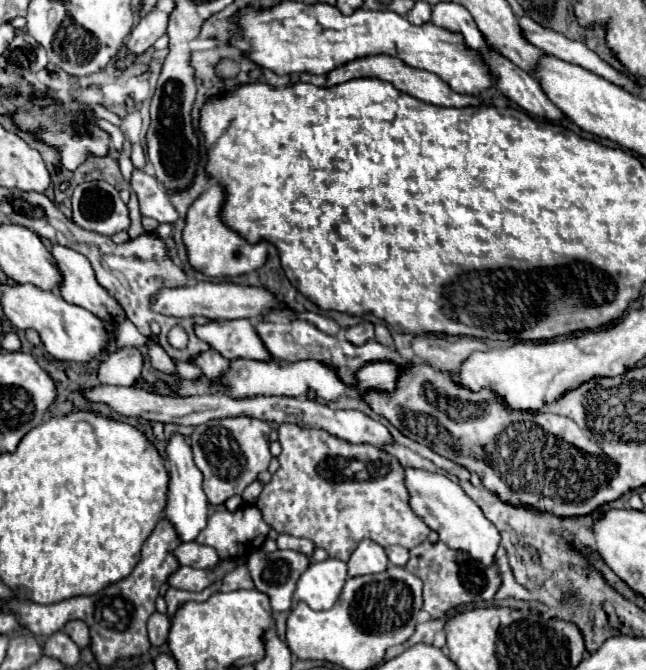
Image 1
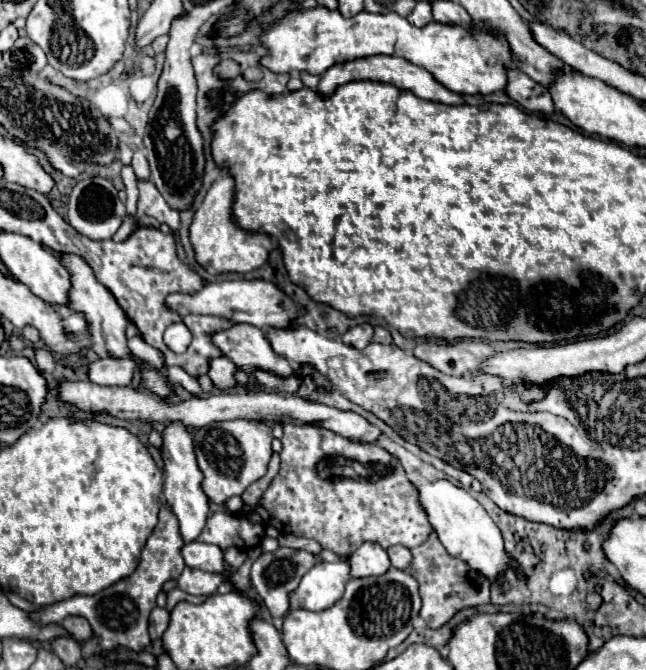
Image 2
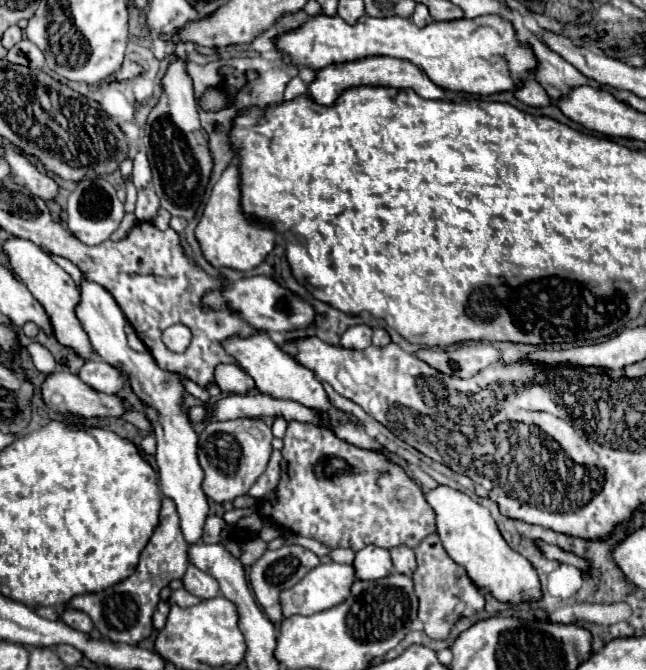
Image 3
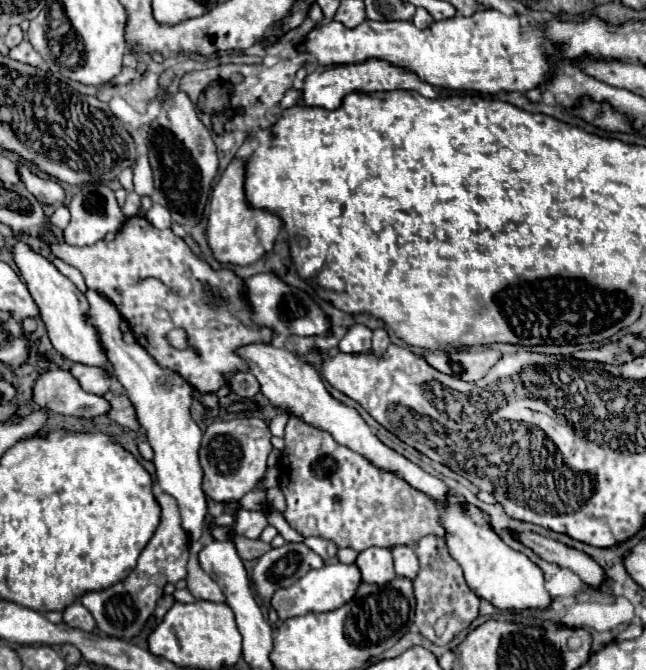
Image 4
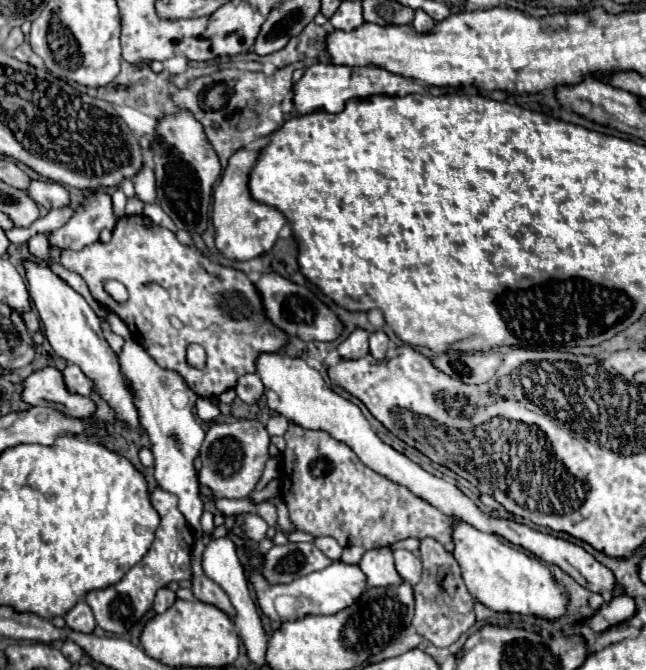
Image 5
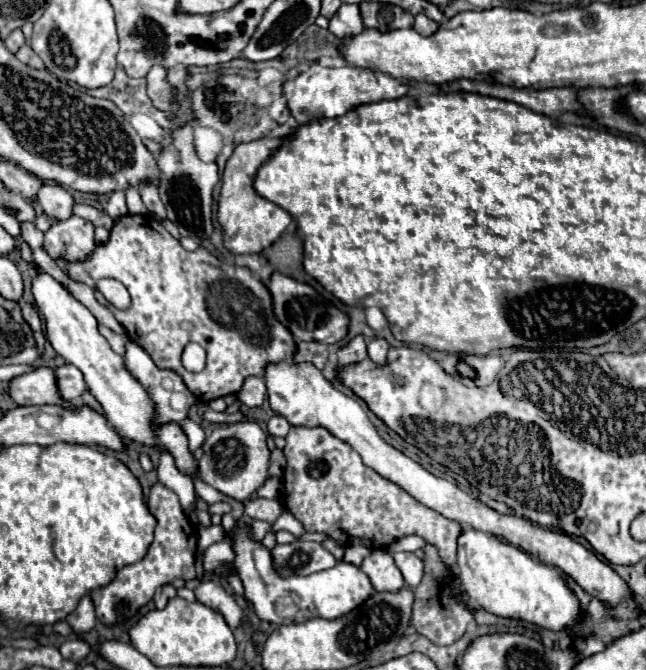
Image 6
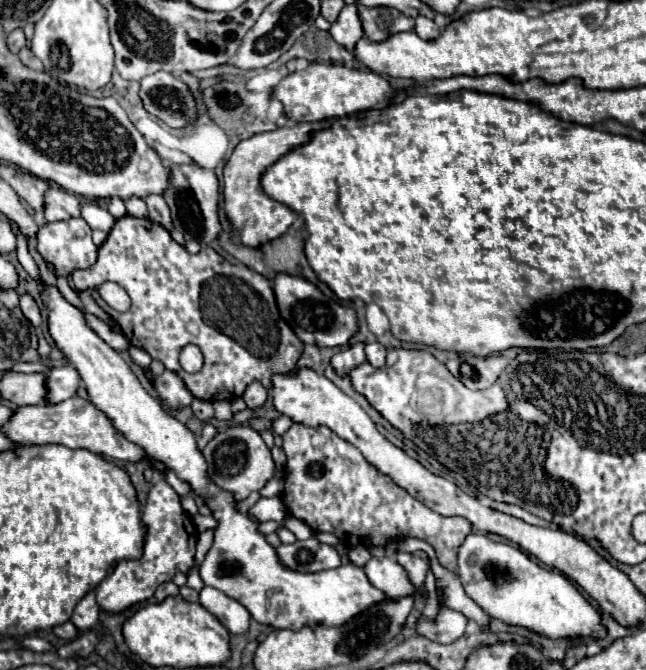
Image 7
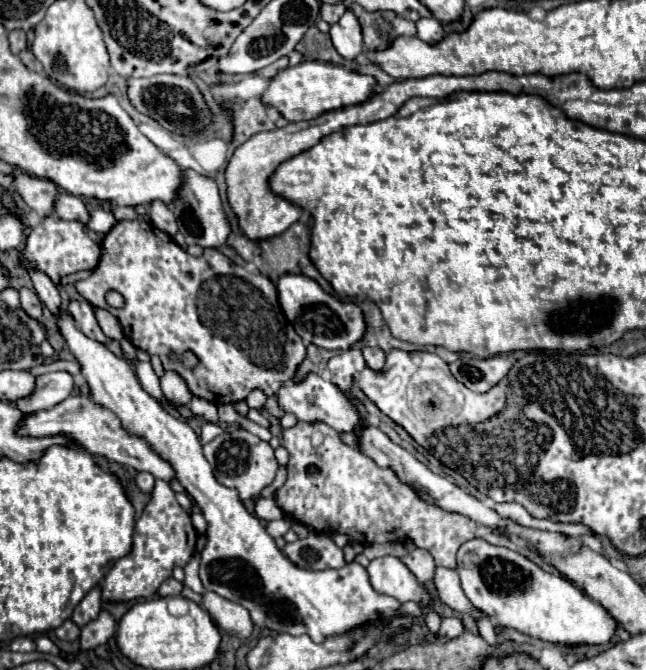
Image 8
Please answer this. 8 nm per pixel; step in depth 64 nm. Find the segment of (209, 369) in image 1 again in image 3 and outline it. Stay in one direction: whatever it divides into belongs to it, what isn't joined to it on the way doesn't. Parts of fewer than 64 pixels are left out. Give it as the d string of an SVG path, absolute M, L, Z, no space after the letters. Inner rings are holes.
M220 364L216 368L216 384L222 392L248 394L256 388L254 380L238 364Z

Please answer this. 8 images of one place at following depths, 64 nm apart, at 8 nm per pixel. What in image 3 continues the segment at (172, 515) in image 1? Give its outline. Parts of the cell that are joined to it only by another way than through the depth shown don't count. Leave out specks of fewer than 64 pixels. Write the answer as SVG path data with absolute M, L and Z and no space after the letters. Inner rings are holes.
M82 280L80 286L80 304L76 308L84 330L90 336L94 352L100 360L112 364L130 384L132 392L140 400L148 422L152 424L152 436L156 438L156 464L158 464L158 484L164 496L176 502L180 514L182 534L188 544L196 544L202 538L204 522L208 518L208 500L200 488L204 472L198 464L198 434L194 424L188 420L188 414L182 408L184 400L184 382L176 372L158 368L154 358L148 352L136 352L126 344L126 318L108 290L100 284Z

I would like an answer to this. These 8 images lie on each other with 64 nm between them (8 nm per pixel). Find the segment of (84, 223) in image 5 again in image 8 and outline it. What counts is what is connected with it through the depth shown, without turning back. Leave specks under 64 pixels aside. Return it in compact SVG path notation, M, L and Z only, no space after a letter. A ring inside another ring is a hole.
M52 216L52 218L44 218L38 226L30 230L24 248L20 250L20 256L24 262L30 264L30 268L44 272L54 284L60 284L60 278L68 274L96 268L100 260L100 246L88 236L82 224L66 222L66 220Z

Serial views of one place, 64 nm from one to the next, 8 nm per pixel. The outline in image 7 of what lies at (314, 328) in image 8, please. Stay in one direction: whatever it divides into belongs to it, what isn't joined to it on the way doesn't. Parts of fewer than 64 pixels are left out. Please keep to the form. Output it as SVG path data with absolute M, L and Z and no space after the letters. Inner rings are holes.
M278 274L274 280L274 294L280 316L288 322L288 326L304 344L330 346L330 348L346 346L348 340L358 332L358 318L354 308L342 306L340 302L326 298L312 282L308 282L302 276Z

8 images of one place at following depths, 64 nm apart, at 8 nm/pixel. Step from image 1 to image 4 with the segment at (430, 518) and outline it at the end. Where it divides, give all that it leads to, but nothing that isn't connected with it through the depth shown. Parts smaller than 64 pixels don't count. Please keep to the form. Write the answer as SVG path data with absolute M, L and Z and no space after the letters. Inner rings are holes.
M450 496L448 498L448 506L442 510L442 526L446 528L446 544L448 550L452 554L452 558L462 566L464 570L464 578L466 584L470 586L470 590L482 598L488 600L492 606L500 608L500 610L546 610L552 606L552 596L548 594L548 590L544 588L544 572L522 552L512 550L510 546L506 546L500 536L490 528L488 522L480 522L476 520L472 514L484 514L480 508L468 504L462 496Z

